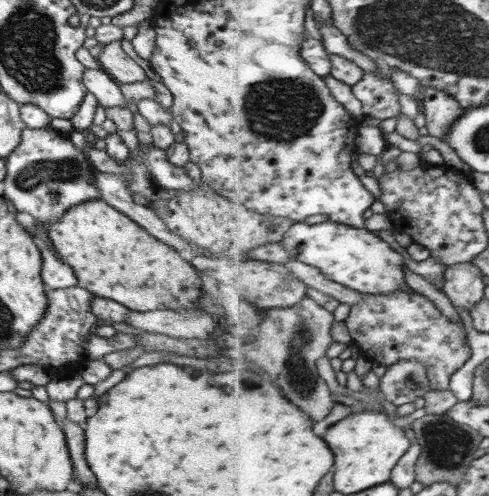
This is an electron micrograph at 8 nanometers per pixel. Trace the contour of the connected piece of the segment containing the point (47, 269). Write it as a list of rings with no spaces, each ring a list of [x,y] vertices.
[[[31,233],[31,235],[33,235],[33,239],[35,239],[37,247],[39,247],[39,253],[41,253],[41,261],[43,261],[43,265],[41,265],[41,279],[43,279],[43,283],[47,287],[51,287],[51,289],[75,287],[77,281],[75,281],[75,275],[69,269],[69,265],[65,265],[59,259],[55,259],[51,249],[45,247],[45,243],[35,233]]]

